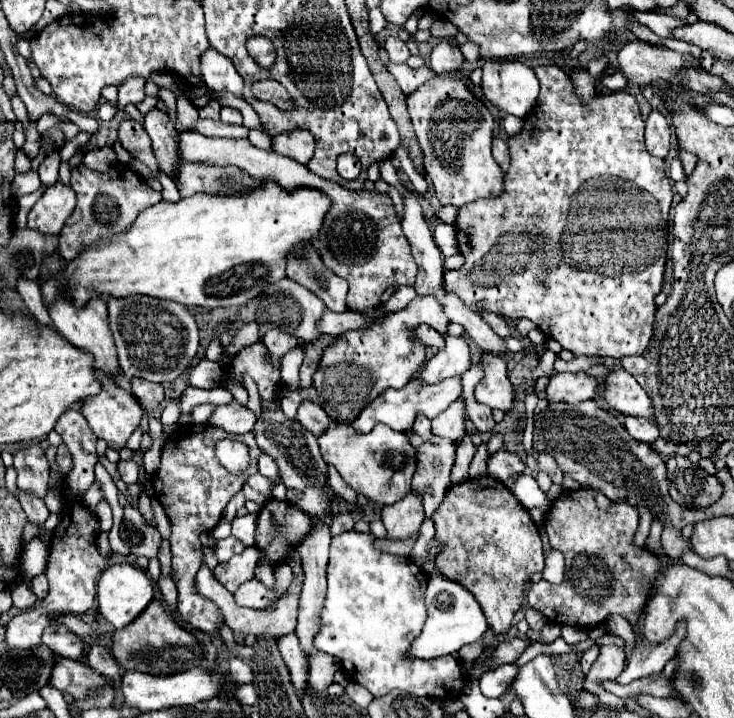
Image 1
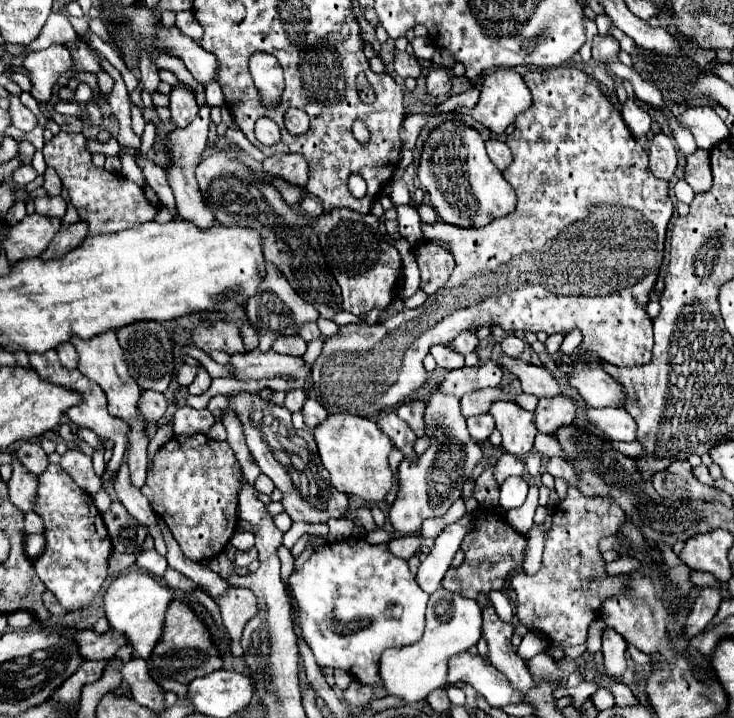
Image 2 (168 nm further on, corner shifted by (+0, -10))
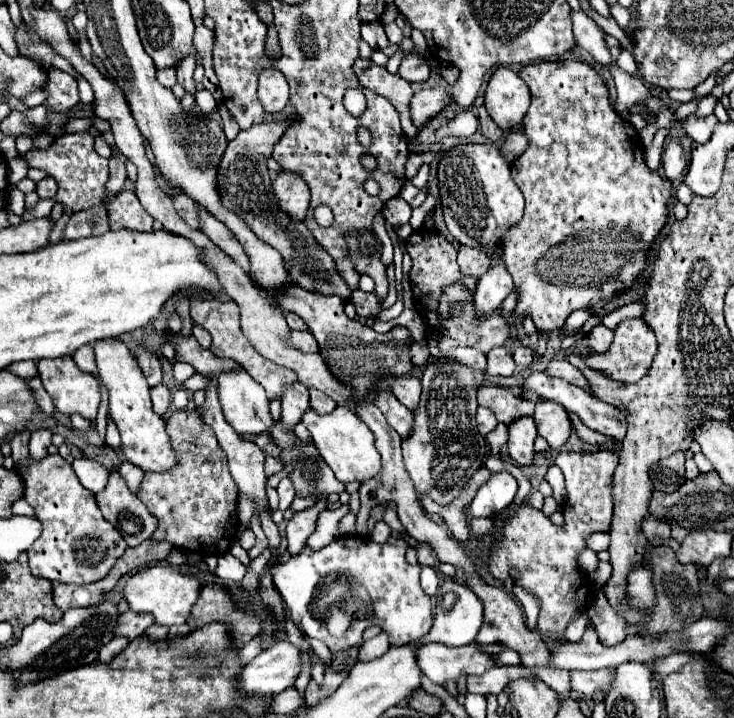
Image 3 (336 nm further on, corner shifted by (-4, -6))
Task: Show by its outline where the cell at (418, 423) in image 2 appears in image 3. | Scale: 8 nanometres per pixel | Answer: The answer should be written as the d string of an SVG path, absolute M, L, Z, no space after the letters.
M399 377L393 381L391 391L395 393L395 397L409 409L413 411L419 403L419 395L421 395L421 381L417 377Z

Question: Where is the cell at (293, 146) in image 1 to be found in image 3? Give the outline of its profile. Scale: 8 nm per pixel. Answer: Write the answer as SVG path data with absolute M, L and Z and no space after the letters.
M283 171L273 181L273 193L277 207L291 219L303 221L309 207L309 187L297 175Z

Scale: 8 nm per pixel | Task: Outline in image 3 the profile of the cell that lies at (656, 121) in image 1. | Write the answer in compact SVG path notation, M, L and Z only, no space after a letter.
M665 141L665 151L663 151L663 159L661 159L661 171L669 181L675 181L683 175L687 167L687 159L685 159L685 151L677 141Z

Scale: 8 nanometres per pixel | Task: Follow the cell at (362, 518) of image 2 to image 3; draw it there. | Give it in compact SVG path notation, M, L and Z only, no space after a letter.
M379 521L379 523L375 525L373 533L371 533L371 539L373 539L375 543L385 543L385 541L389 539L389 535L391 535L391 529L389 529L383 521Z

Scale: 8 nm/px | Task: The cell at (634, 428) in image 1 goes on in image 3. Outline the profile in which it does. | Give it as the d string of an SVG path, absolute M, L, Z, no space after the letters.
M531 373L523 385L523 391L535 391L537 395L541 395L543 399L551 399L551 401L557 401L561 403L567 411L573 411L579 415L579 419L589 427L589 429L595 429L603 435L609 435L609 437L615 437L619 441L623 441L625 437L625 431L627 431L627 419L623 415L623 411L619 411L617 407L613 405L607 405L599 399L595 399L593 395L589 395L587 391L583 391L581 387L575 387L563 379L553 379L553 377L547 377L545 373Z

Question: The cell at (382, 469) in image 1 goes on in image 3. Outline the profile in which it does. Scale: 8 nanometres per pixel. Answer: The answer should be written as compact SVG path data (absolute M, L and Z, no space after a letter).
M339 405L339 409L327 413L327 415L317 415L313 409L309 409L301 423L309 429L311 439L315 447L319 449L323 461L333 469L335 477L341 483L351 483L351 481L367 481L375 477L381 469L381 455L375 449L375 439L373 433L369 431L367 425L361 423L361 419L345 405Z

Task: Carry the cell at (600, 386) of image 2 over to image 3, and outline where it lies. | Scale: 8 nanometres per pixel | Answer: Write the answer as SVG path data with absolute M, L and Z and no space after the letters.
M553 359L553 361L549 361L549 365L547 365L545 373L547 373L547 375L551 375L551 377L565 379L567 383L577 385L577 387L581 387L581 389L589 391L587 379L581 375L581 371L577 371L577 369L575 369L571 363L567 363L565 359L559 359L559 361L557 361L557 359Z

